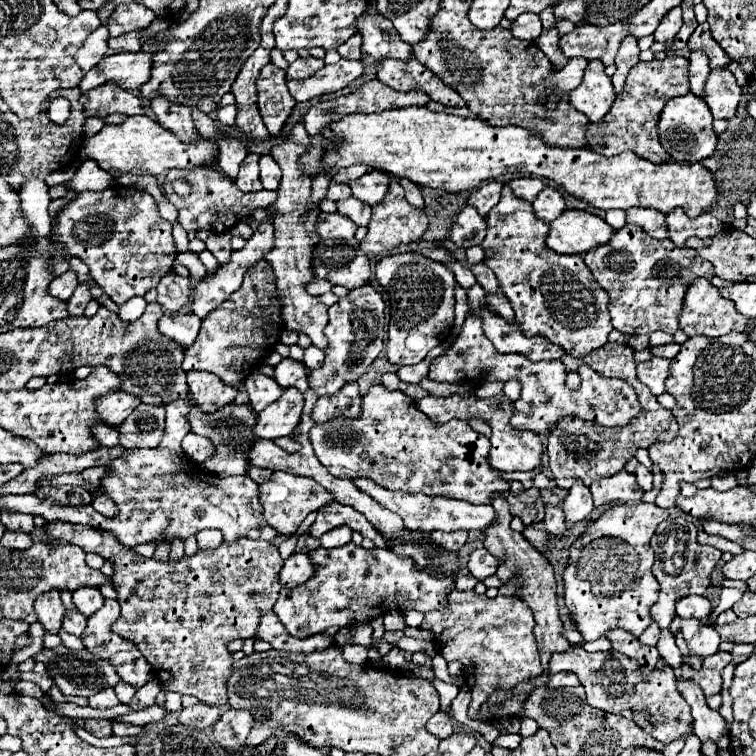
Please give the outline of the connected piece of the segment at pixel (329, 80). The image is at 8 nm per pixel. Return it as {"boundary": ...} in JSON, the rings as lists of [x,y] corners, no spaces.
{"boundary":[[[340,59],[334,65],[324,65],[310,79],[288,81],[288,91],[296,101],[308,101],[308,99],[344,89],[354,79],[358,79],[362,73],[364,73],[364,63],[362,61]]]}

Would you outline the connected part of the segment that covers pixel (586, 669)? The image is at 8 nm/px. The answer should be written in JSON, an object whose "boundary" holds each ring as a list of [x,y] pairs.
{"boundary":[[[572,645],[564,653],[556,653],[550,659],[548,673],[542,673],[540,679],[532,679],[532,683],[524,683],[524,687],[516,687],[516,691],[534,691],[550,681],[552,675],[560,671],[574,671],[584,685],[586,691],[586,703],[590,707],[602,709],[606,713],[618,713],[628,719],[633,719],[644,731],[648,731],[652,737],[656,737],[662,743],[670,743],[684,735],[692,723],[692,715],[688,711],[688,703],[678,691],[676,678],[672,667],[664,667],[662,670],[654,669],[651,681],[642,681],[638,663],[634,659],[628,659],[620,655],[618,651],[606,651],[606,653],[588,653],[582,649],[582,645]]]}

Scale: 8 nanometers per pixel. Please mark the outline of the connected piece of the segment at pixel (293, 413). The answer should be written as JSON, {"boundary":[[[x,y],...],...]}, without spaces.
{"boundary":[[[296,387],[284,389],[284,395],[258,413],[256,435],[262,439],[276,439],[290,435],[300,423],[304,409],[304,395]]]}

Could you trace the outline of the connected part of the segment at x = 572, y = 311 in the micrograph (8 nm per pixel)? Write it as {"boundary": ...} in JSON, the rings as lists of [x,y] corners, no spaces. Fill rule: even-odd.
{"boundary":[[[504,183],[500,203],[488,213],[488,233],[480,247],[486,253],[486,265],[496,273],[500,289],[516,311],[522,331],[528,337],[544,335],[564,347],[568,355],[582,359],[590,351],[606,345],[614,329],[606,309],[608,293],[598,287],[582,257],[578,261],[574,261],[576,257],[564,259],[546,247],[548,231],[550,223],[536,217],[532,203],[516,199],[508,191],[508,183]]]}

